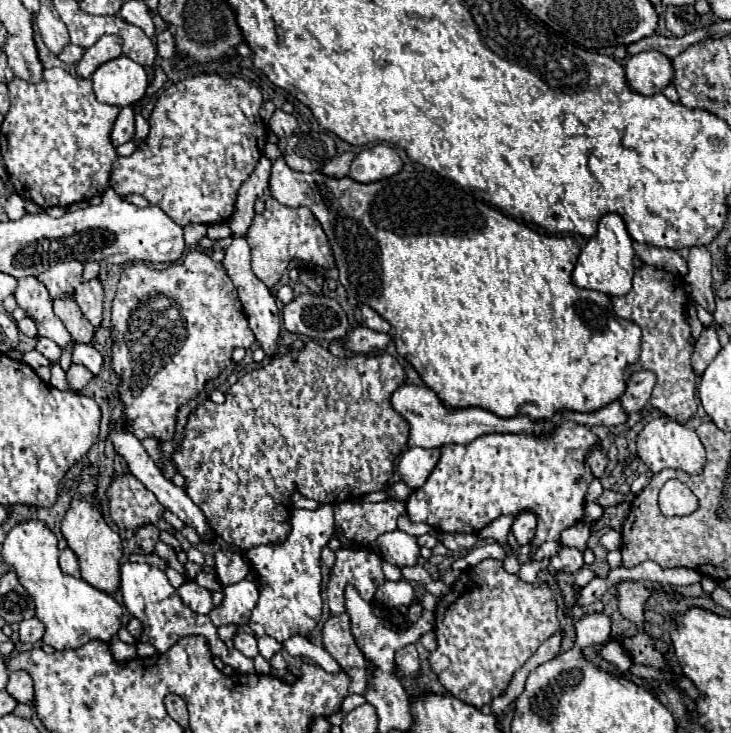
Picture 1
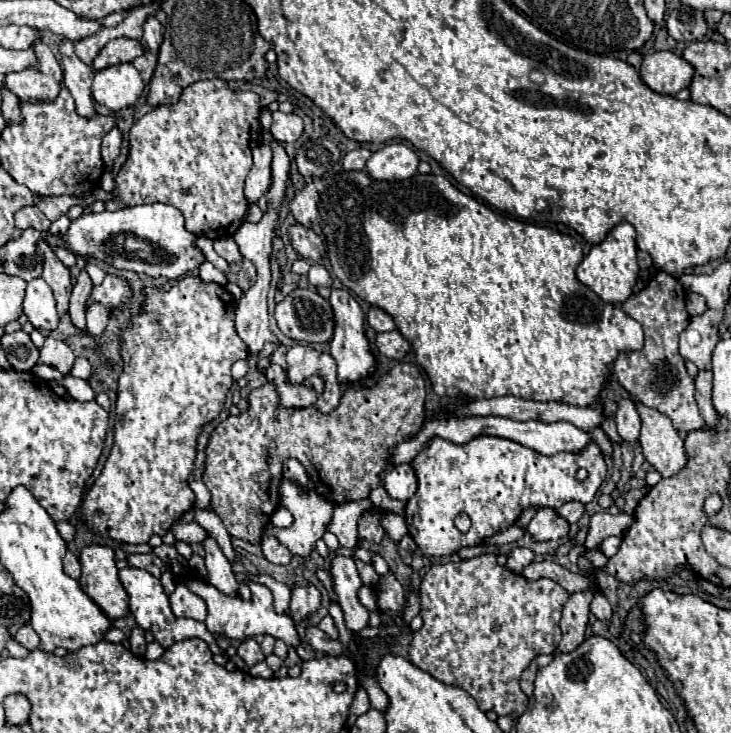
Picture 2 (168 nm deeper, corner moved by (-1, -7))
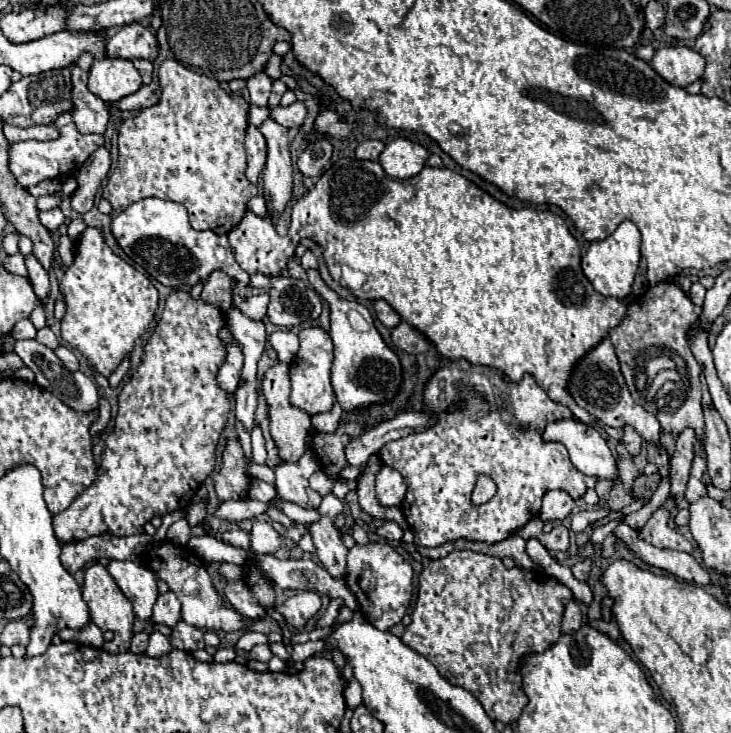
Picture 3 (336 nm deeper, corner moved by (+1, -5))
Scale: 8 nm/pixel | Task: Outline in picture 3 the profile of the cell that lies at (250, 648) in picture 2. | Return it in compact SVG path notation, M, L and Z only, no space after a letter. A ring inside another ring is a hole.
M256 645L250 651L250 659L256 659L256 661L270 661L272 657L274 655L272 655L272 651L270 651L268 645Z

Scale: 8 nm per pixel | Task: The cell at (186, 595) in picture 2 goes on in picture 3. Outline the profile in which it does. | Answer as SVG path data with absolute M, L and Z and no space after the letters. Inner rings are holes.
M172 591L158 595L150 621L164 625L176 625L180 621L180 603Z

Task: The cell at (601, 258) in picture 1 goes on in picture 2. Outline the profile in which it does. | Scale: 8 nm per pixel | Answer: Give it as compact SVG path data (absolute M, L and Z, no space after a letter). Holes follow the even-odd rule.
M630 223L616 225L608 237L590 249L584 261L576 269L576 277L580 283L590 287L602 301L606 303L622 303L632 295L632 287L638 277L636 263L636 231Z

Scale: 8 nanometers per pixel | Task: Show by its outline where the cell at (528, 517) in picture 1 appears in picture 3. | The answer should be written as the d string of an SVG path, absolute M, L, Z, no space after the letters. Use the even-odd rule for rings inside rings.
M556 489L556 491L548 491L542 499L542 509L540 509L540 519L542 521L562 521L574 507L574 499Z

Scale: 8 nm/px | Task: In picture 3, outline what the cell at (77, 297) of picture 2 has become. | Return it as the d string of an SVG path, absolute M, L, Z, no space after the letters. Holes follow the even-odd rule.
M62 233L58 239L58 255L60 255L62 263L66 263L66 265L72 263L72 247L74 247L74 243L70 241L70 237Z

